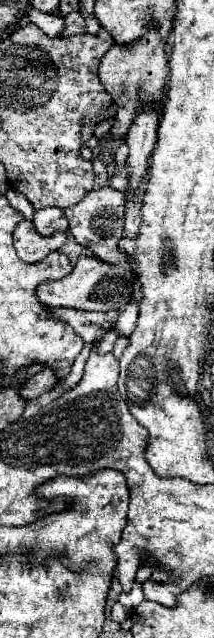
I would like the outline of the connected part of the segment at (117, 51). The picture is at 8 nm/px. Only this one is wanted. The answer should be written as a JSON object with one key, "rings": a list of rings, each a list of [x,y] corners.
{"rings":[[[154,24],[148,26],[146,34],[142,38],[138,38],[136,42],[130,44],[114,44],[102,58],[100,62],[100,82],[104,84],[104,88],[110,92],[110,96],[114,98],[114,102],[118,104],[118,112],[116,112],[116,122],[110,128],[110,132],[100,140],[100,160],[104,164],[112,164],[114,162],[114,154],[108,150],[108,146],[112,142],[116,142],[118,138],[126,136],[132,120],[136,118],[136,110],[140,108],[140,102],[162,102],[164,96],[164,88],[166,88],[166,80],[168,80],[168,42],[160,36],[160,30],[156,30]]]}

